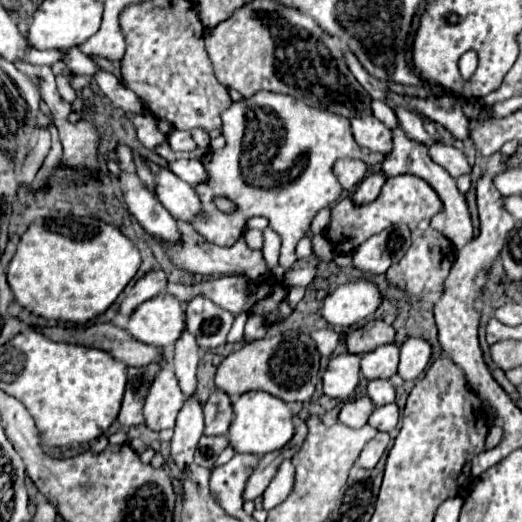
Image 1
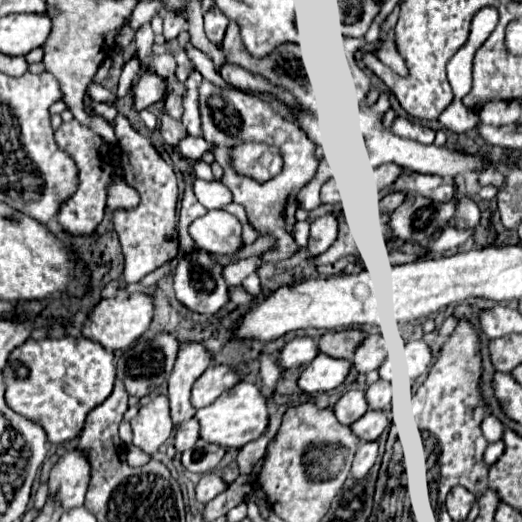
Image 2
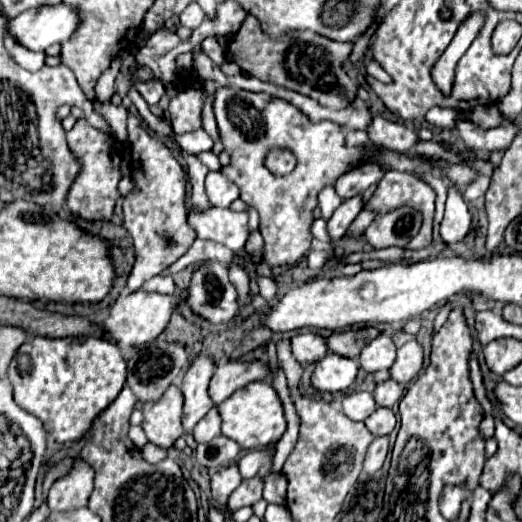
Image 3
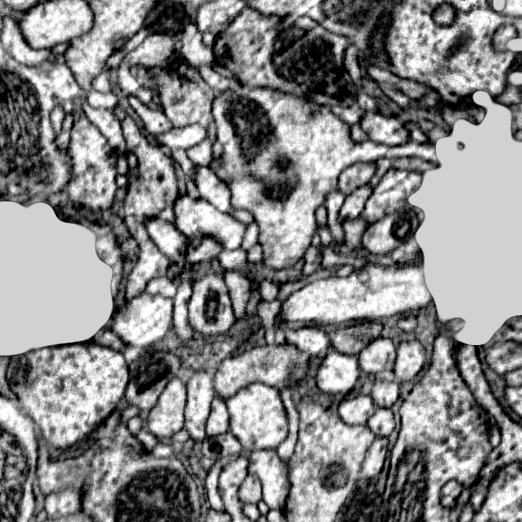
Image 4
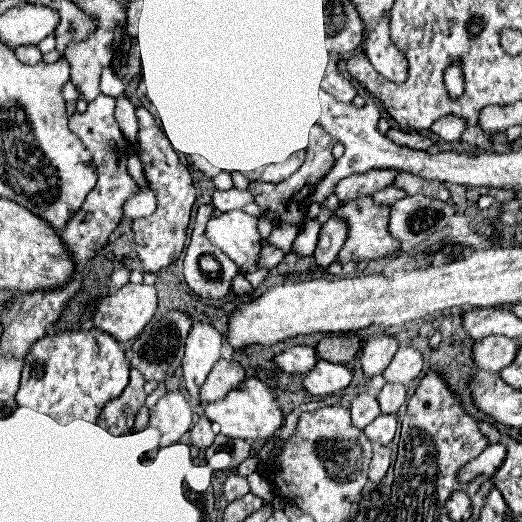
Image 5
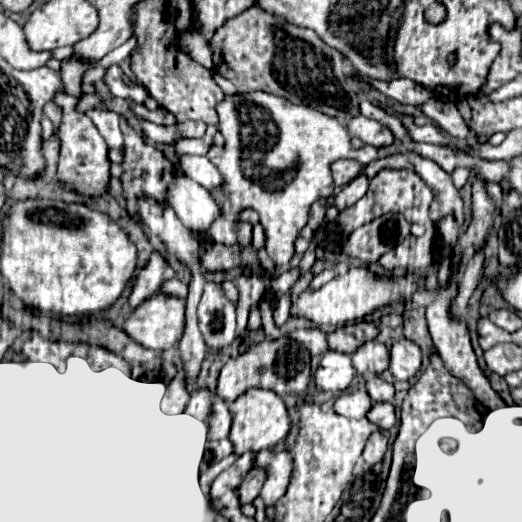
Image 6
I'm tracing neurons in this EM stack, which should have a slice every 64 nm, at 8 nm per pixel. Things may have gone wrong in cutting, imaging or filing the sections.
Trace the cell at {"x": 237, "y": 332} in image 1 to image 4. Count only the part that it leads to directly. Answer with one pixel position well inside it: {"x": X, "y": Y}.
{"x": 240, "y": 289}

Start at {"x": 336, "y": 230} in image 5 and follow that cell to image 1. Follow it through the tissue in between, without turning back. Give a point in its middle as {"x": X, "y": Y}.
{"x": 367, "y": 192}

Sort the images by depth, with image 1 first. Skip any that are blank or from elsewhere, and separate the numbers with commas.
1, 6, 4, 3, 2, 5

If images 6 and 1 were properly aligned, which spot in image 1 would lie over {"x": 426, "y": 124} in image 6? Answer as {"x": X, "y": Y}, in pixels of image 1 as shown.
{"x": 435, "y": 130}

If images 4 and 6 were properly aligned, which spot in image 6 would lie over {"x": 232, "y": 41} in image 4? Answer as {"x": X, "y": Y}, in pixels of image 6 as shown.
{"x": 234, "y": 44}

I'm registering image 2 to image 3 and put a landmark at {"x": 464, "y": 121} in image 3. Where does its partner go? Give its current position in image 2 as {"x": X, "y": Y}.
{"x": 477, "y": 118}

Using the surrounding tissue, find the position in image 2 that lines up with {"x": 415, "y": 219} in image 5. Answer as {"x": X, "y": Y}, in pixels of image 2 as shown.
{"x": 423, "y": 214}

